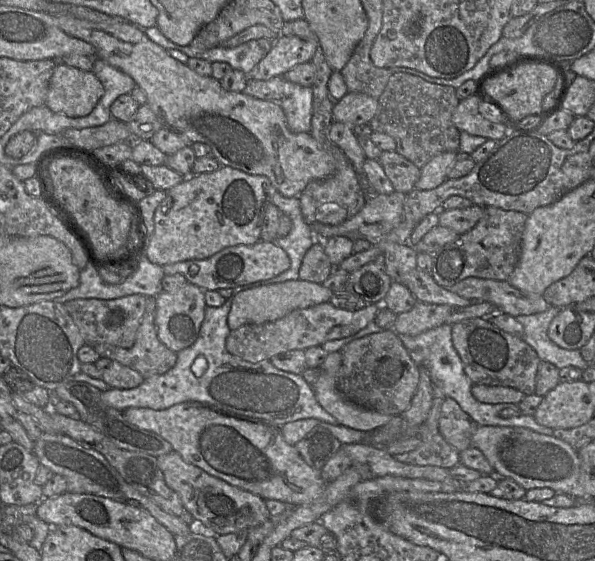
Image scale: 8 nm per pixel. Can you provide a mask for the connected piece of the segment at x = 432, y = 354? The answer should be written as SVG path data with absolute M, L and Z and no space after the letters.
M443 324L434 329L427 330L419 335L410 336L397 334L405 348L408 350L412 360L420 367L425 366L428 369L432 384L438 387L446 397L455 400L478 425L481 426L505 426L505 427L524 427L544 435L553 435L552 428L539 424L534 416L522 415L502 418L500 412L505 409L512 409L522 412L518 404L499 403L486 404L478 401L472 394L471 389L474 383L464 371L463 362L456 351L452 342L452 325Z

